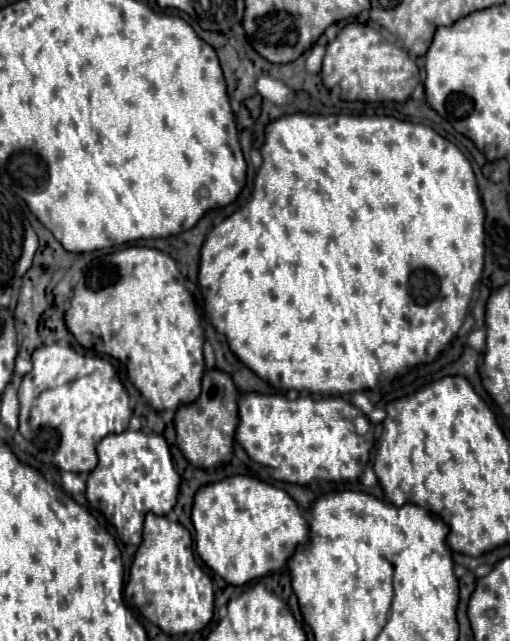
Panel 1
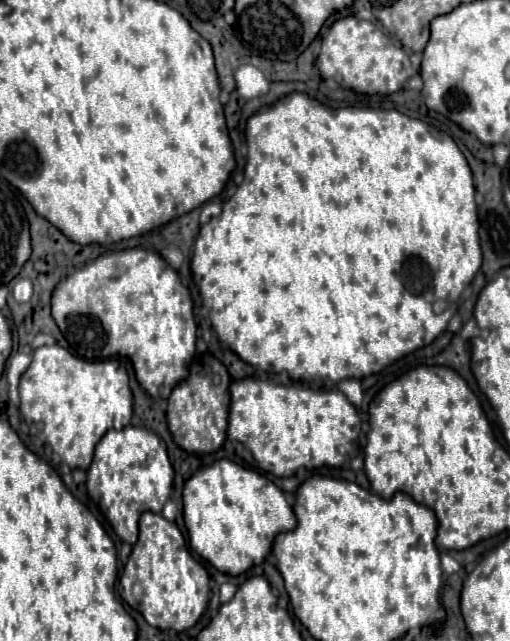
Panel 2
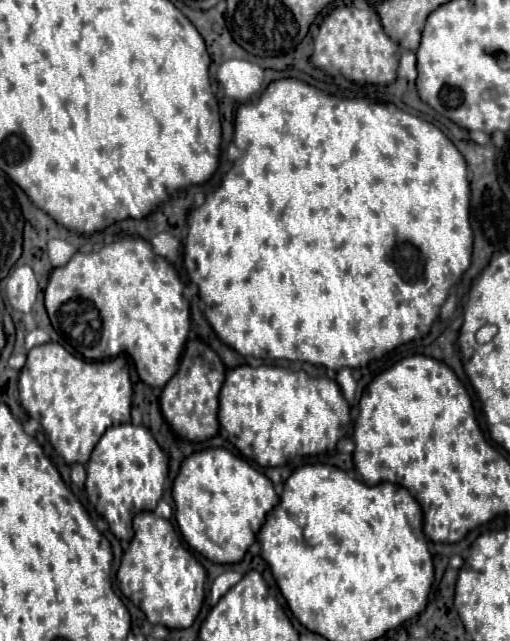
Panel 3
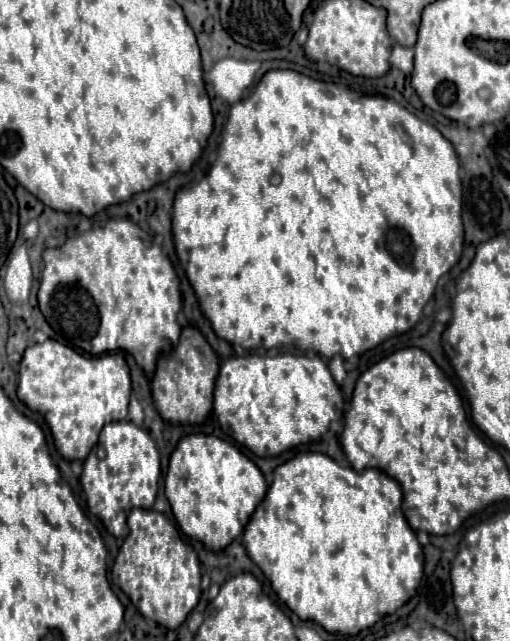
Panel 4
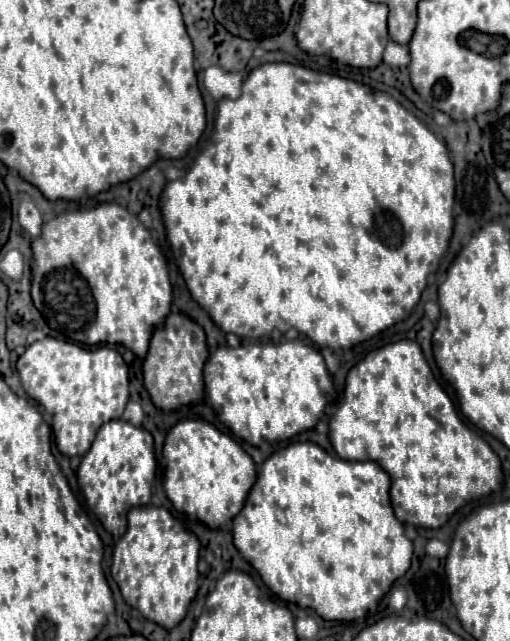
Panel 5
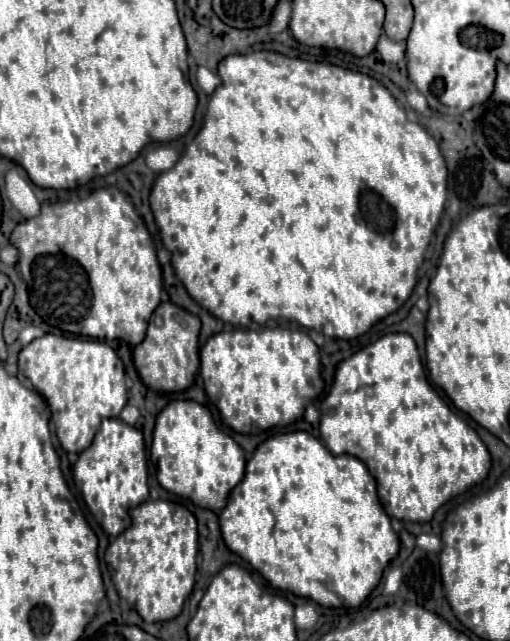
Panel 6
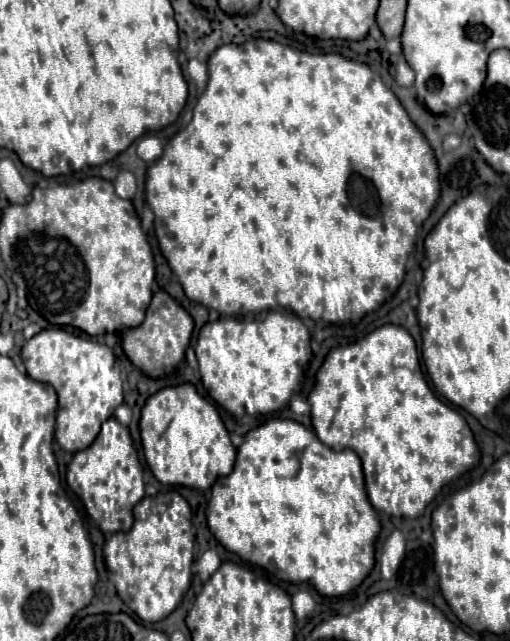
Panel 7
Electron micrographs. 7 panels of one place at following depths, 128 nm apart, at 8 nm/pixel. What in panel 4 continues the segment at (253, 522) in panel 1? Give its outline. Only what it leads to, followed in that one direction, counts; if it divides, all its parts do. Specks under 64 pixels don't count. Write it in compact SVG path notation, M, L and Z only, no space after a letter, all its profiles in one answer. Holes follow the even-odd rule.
M188 434L176 444L164 480L166 498L182 532L210 550L222 550L240 536L266 488L262 472L246 454L234 444L206 434Z

